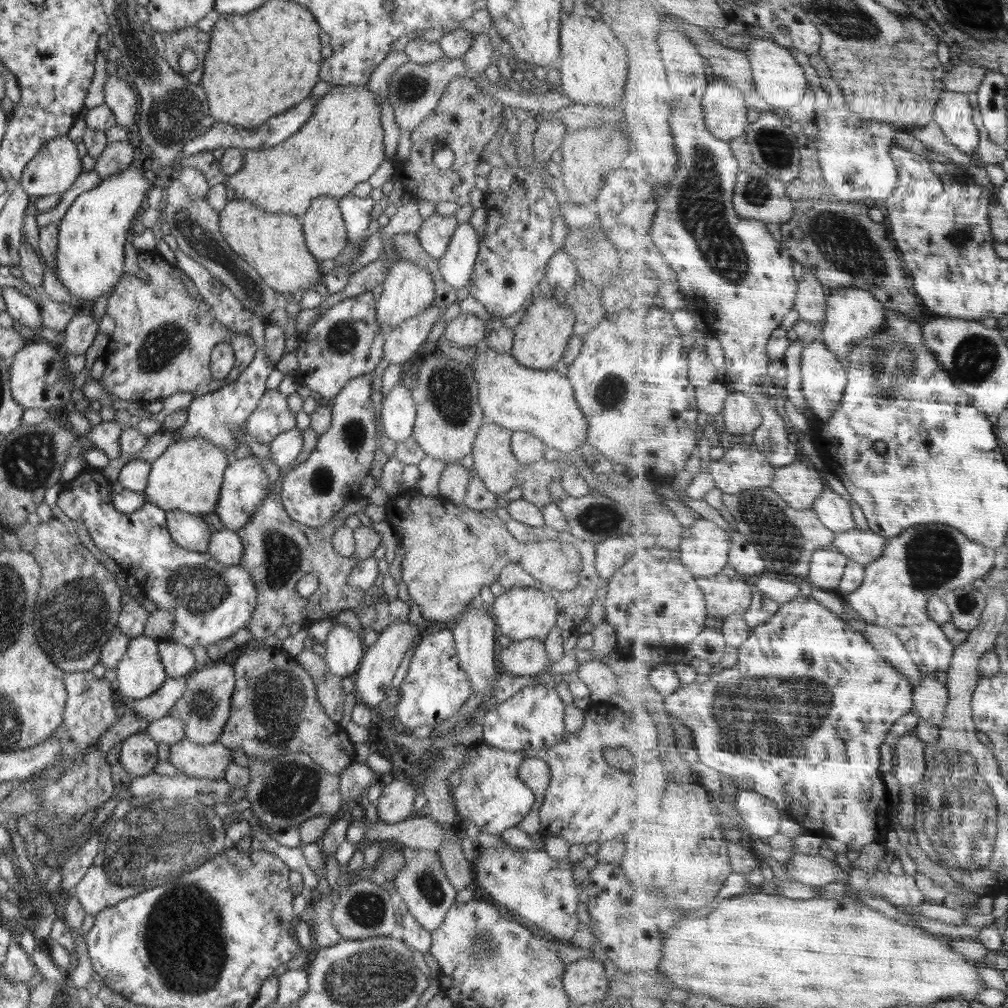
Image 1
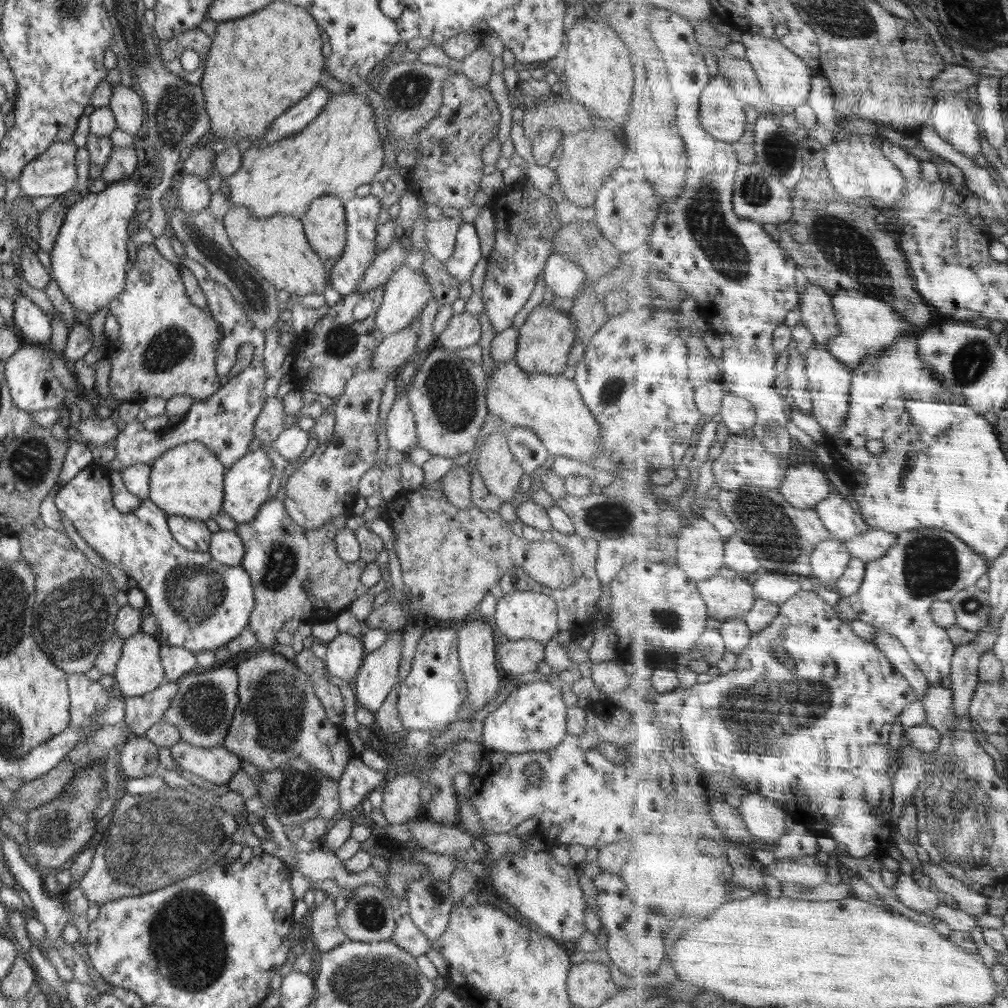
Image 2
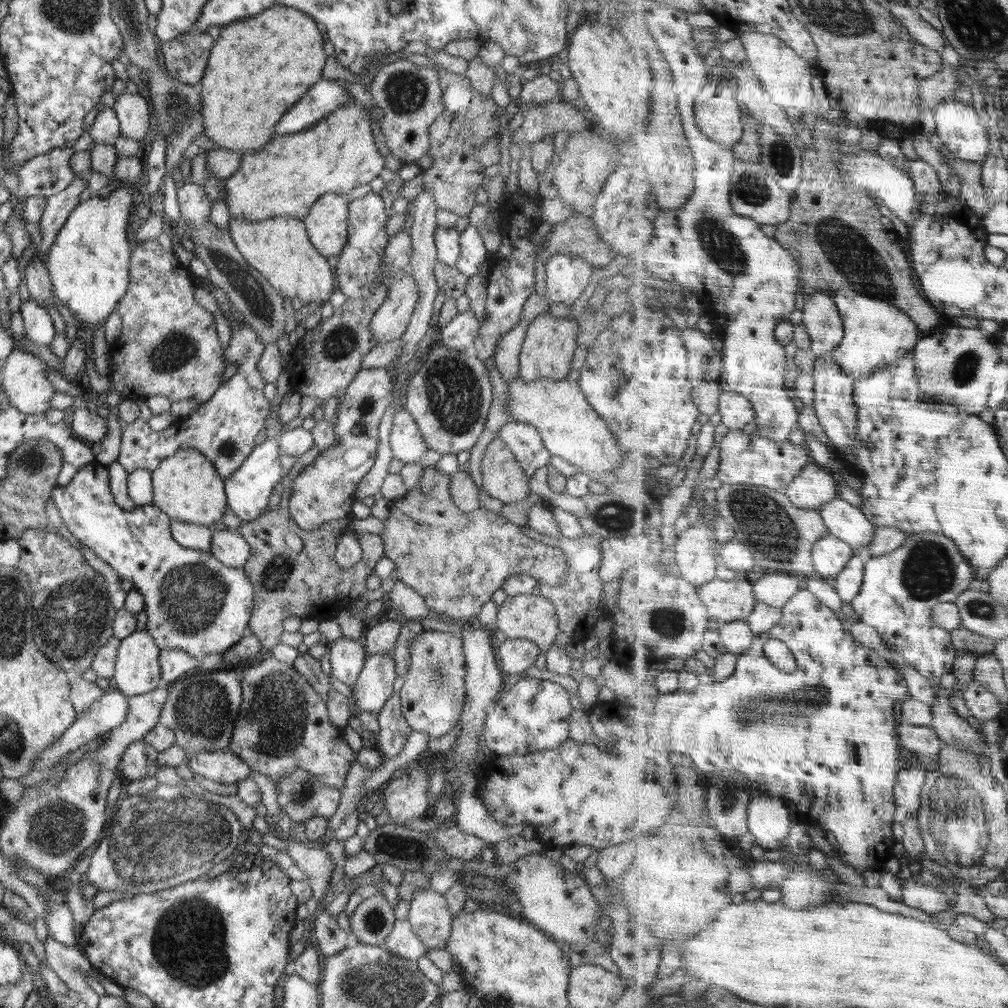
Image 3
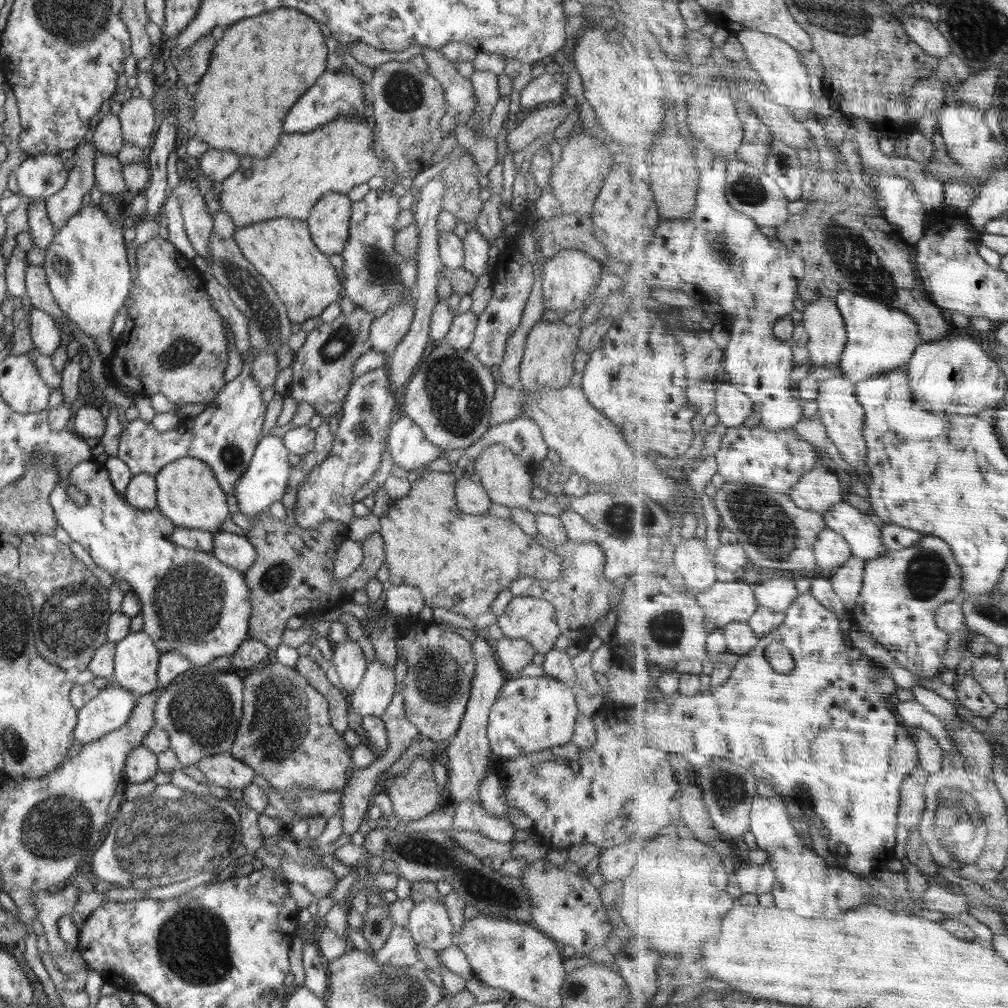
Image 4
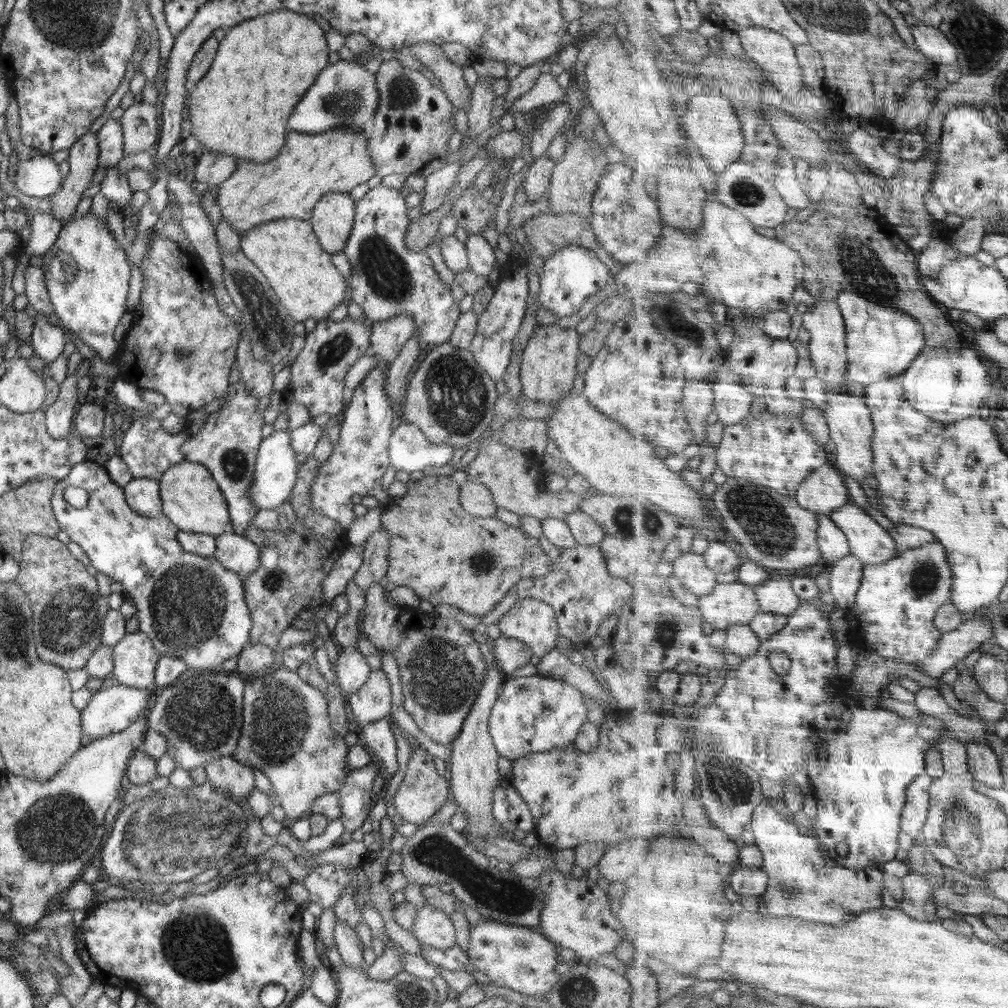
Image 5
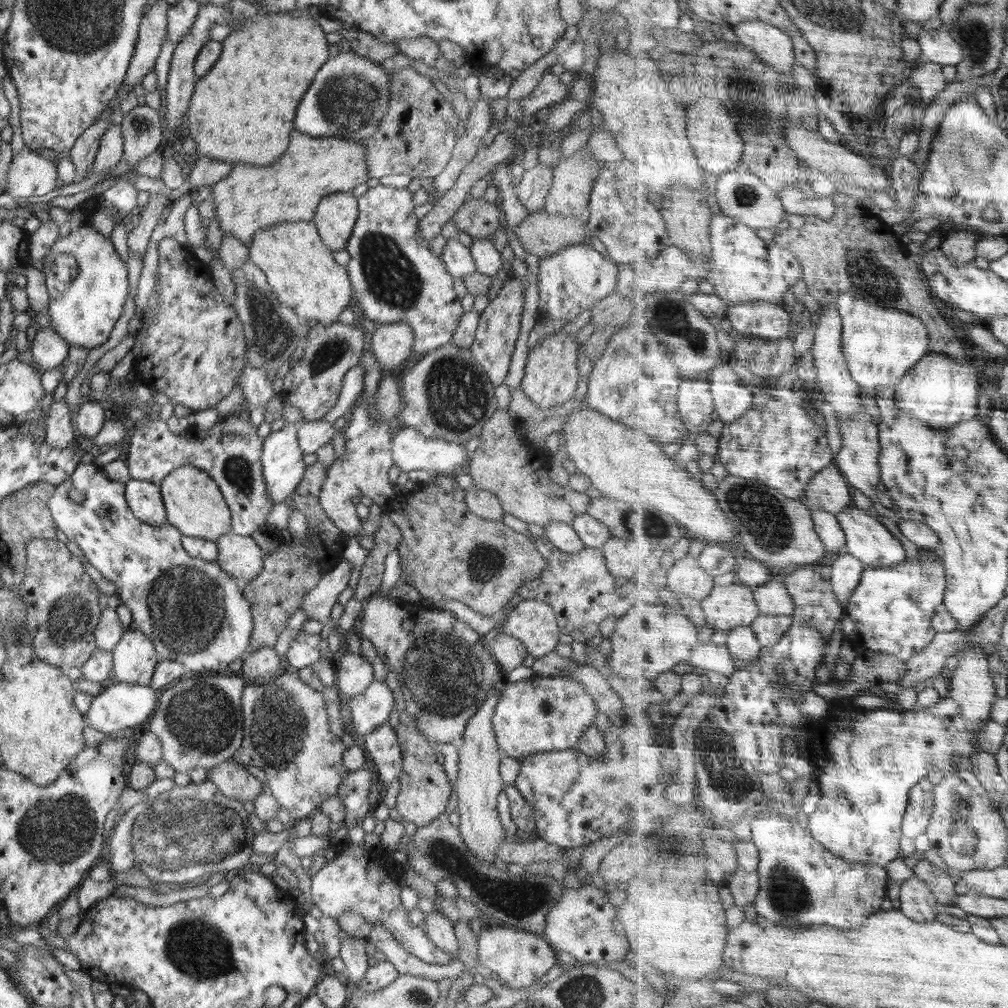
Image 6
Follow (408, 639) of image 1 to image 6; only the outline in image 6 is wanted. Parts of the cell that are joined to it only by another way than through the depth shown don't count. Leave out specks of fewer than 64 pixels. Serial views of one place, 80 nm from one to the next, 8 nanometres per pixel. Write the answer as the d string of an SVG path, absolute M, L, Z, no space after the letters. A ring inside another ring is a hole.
M376 678L363 693L348 699L352 712L351 734L361 744L363 738L389 720L395 701L385 681Z

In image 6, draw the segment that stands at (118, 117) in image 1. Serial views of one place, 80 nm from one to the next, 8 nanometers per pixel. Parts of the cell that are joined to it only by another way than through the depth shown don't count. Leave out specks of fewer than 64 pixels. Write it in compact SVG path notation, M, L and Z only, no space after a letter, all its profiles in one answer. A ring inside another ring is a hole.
M137 105L123 116L121 133L123 134L123 159L130 165L140 162L152 152L160 151L164 143L158 111L148 105Z

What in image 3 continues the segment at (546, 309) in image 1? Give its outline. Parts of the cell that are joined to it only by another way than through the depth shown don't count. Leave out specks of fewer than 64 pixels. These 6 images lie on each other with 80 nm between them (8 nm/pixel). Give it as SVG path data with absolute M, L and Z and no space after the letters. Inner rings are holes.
M540 313L529 322L525 332L525 339L519 354L520 378L526 382L539 378L562 380L569 376L574 351L578 348L577 336L579 326L573 318L553 317L550 313Z

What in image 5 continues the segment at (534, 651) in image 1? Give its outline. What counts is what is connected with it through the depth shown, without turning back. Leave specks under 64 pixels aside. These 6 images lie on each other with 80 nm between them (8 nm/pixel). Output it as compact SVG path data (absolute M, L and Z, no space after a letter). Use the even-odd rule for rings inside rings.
M501 634L490 643L495 654L494 663L508 675L528 664L530 658L532 658L531 648L522 641Z

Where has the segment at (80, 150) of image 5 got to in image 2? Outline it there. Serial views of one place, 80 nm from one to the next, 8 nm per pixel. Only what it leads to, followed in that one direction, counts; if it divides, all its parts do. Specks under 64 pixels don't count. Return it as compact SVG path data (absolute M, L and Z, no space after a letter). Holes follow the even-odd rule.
M63 195L56 196L56 200L46 209L40 212L39 228L40 238L37 240L40 250L51 254L54 243L56 242L58 233L68 207L62 205Z

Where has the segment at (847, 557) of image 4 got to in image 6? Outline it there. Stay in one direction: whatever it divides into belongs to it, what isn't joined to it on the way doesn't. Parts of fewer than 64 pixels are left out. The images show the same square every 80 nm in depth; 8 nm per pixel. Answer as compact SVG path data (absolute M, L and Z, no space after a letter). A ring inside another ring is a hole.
M822 508L813 509L815 523L820 538L827 544L829 552L842 556L847 552L847 533L836 513Z

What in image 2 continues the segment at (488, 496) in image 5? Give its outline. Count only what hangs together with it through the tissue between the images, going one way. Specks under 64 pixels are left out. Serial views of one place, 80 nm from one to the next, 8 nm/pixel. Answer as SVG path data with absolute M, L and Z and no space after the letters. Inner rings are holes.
M456 466L441 480L444 495L450 504L460 510L470 510L474 507L471 499L471 476L468 467Z

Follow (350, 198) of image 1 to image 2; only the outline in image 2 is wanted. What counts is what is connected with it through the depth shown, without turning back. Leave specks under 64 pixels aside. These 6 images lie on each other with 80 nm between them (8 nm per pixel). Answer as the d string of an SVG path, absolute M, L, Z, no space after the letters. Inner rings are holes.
M372 194L365 197L355 196L344 204L347 225L347 241L340 259L328 271L329 285L344 297L357 292L363 281L365 270L371 265L378 254L376 240L376 226L379 224L380 201Z

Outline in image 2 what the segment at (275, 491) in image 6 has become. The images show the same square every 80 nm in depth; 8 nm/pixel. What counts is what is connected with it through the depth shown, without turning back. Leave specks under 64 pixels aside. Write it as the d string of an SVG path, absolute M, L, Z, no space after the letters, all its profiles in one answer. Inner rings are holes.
M264 449L248 453L232 468L225 470L223 480L224 504L222 511L233 518L237 524L250 522L258 512L258 508L268 501L269 485L274 476L274 465Z

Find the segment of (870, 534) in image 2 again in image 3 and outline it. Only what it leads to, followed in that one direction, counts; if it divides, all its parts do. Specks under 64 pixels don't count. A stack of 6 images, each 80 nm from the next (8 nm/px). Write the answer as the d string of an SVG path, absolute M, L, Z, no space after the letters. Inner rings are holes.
M893 526L877 528L872 544L869 544L869 547L864 550L858 550L857 554L860 554L861 558L868 564L876 557L885 556L898 550L913 534L914 532L906 532Z

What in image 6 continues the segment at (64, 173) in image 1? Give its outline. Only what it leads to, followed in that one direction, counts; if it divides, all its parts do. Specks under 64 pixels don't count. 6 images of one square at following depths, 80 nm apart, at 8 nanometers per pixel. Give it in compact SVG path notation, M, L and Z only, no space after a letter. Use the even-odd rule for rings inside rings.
M24 147L20 154L13 155L6 180L8 191L4 193L14 198L48 195L56 191L57 163Z

